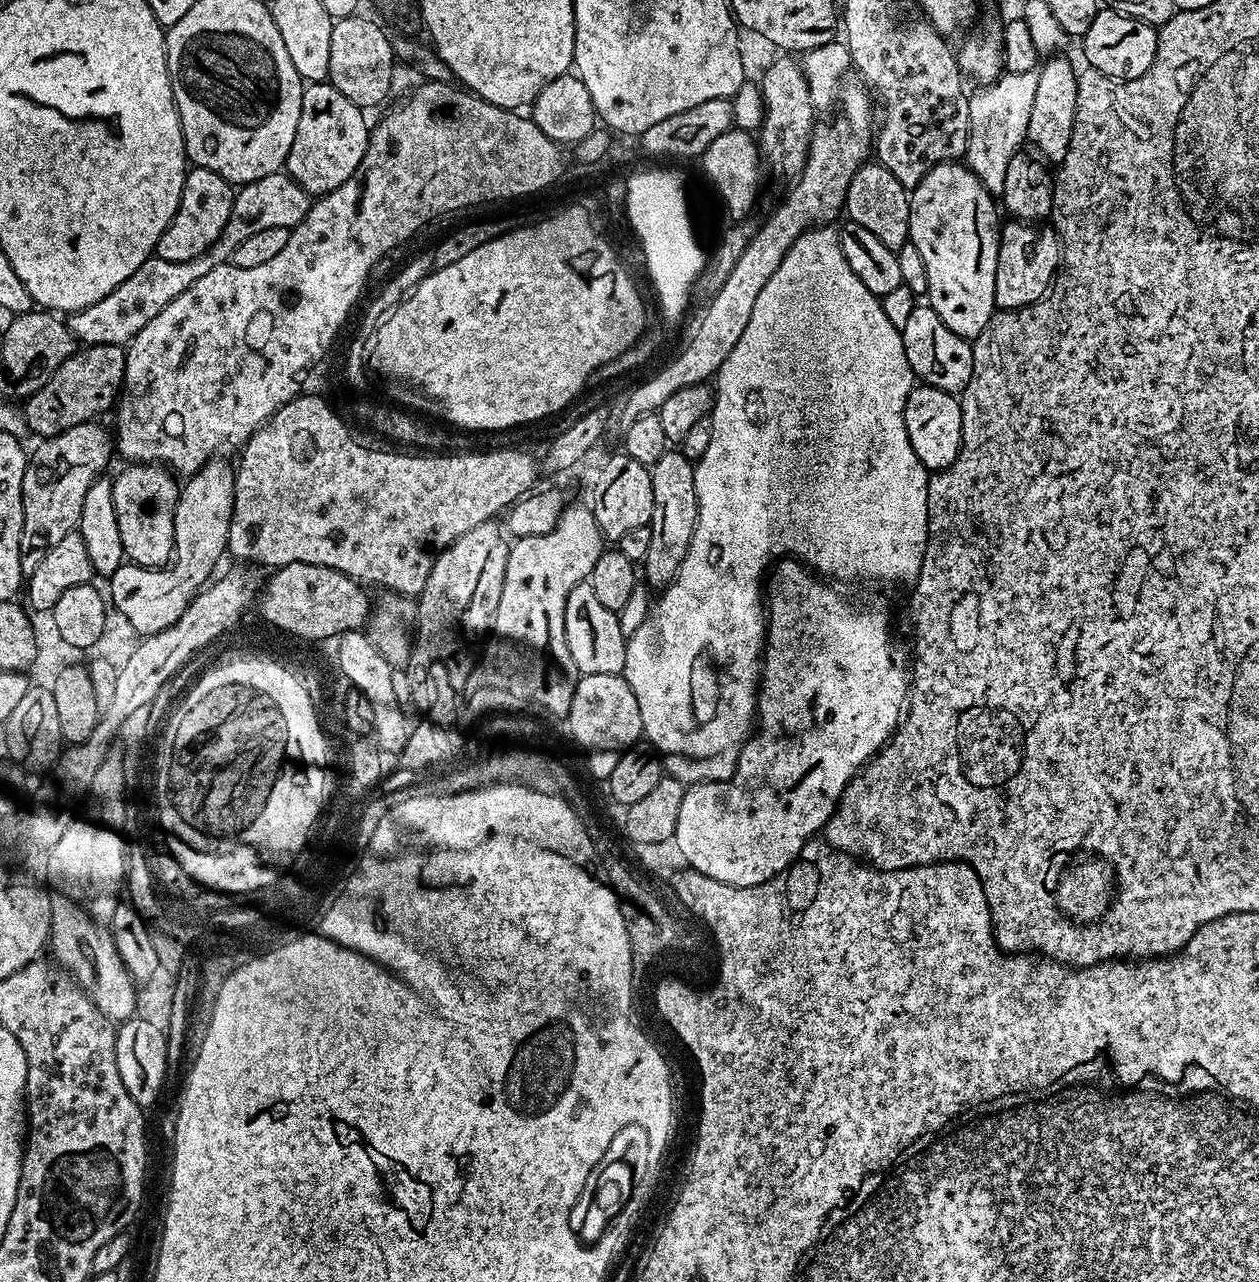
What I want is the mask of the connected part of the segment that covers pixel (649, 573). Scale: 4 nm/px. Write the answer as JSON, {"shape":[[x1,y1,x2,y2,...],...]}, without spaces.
{"shape":[[669,450,650,466,654,482,654,514,652,515,652,533,650,550,642,562,642,580,653,590,663,590,671,584,678,574,690,542,694,538,694,526,698,522,698,498,694,490,694,464,687,460,680,450]]}

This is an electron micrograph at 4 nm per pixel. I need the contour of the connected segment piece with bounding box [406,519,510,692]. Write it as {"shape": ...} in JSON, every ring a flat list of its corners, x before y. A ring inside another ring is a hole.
{"shape":[[499,519,482,522,482,526,474,526,474,530,466,530,462,538,458,538,449,548,439,552,434,566,430,570,430,578,426,578,426,586,418,597,420,609,414,612,414,654,408,657,406,670,413,685,420,686,427,679,427,670,435,661,445,661,448,665,450,684,457,692,463,691,468,676,472,672,472,643,491,629,496,623,498,602,502,602,502,586,506,582,506,564,510,536,505,525]]}

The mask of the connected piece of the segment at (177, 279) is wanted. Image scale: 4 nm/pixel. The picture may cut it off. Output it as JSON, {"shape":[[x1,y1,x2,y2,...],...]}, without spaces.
{"shape":[[284,170,266,174,266,178,258,178,243,185,236,192,234,202,230,206,230,219,226,222,222,234,218,234,216,241,205,252,186,262,166,262,166,258,161,256,155,254,149,256,146,262,142,262,142,266,138,266,138,270,134,270,134,274,130,274,130,278,126,278,126,282,110,290,106,298,98,298,94,306,86,306,80,312,71,313,66,320,68,329,84,346,127,345,136,337,138,330,142,330,142,326,146,326,150,318,162,314,162,310,166,310,166,306,170,306,170,302,174,302,174,298,178,298,182,290,190,290,190,286,194,286,198,278,203,278,206,274,210,274,210,270,229,263,234,250,238,250,238,246,242,246,246,238,260,233,261,230,295,228,306,218,313,203,313,197,308,195,306,189,298,186,298,182,294,182]]}

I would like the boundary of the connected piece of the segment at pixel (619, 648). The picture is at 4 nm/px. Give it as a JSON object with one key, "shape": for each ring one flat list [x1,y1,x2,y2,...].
{"shape":[[585,582,574,586,566,598,566,646,570,646,570,658,574,658,577,673,590,674,623,673,626,666,627,639,622,634,622,626,617,613,606,610,601,599,594,592,594,586]]}

